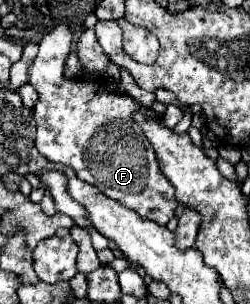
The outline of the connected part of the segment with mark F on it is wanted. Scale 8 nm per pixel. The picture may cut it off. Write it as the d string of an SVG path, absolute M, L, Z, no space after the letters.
M55 21L55 25L45 31L39 43L39 55L29 65L29 85L33 85L38 93L33 107L37 151L55 163L71 167L81 181L97 187L103 195L133 209L141 217L167 225L177 207L175 189L159 171L159 159L151 149L151 143L147 143L143 129L131 119L131 115L143 111L161 123L163 117L127 93L109 91L105 79L85 81L65 77L65 61L71 53L71 43L71 23Z

